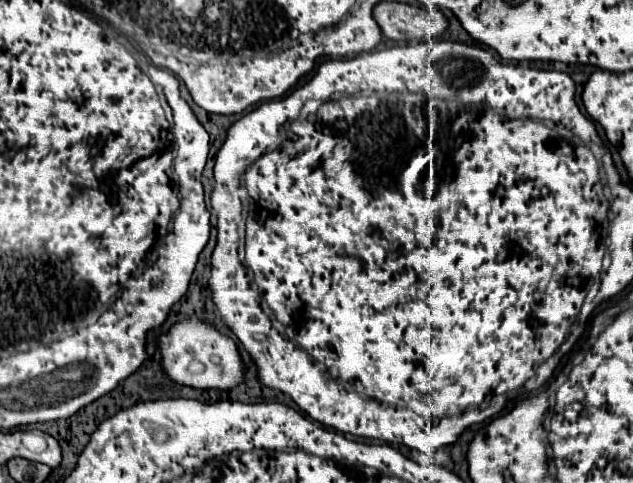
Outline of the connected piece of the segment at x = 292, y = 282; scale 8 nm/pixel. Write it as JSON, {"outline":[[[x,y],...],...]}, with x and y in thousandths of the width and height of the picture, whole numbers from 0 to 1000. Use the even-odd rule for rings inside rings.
{"outline":[[[686,81],[659,93],[635,85],[618,97],[569,110],[556,122],[518,122],[502,135],[499,155],[487,172],[464,184],[458,197],[419,209],[398,234],[376,246],[360,267],[357,292],[341,321],[341,383],[332,404],[332,420],[344,441],[344,503],[335,524],[335,561],[329,590],[344,656],[351,673],[367,685],[370,702],[385,718],[385,727],[398,739],[408,793],[452,814],[480,855],[487,855],[506,880],[524,884],[537,896],[597,909],[607,917],[629,917],[673,942],[686,942],[692,930],[720,917],[724,905],[746,880],[787,859],[790,843],[774,834],[780,818],[796,818],[803,810],[821,805],[837,781],[847,776],[850,756],[856,756],[900,694],[900,673],[916,648],[916,636],[929,607],[929,590],[951,561],[964,420],[954,408],[938,408],[938,387],[948,379],[948,337],[923,300],[929,292],[948,296],[948,284],[938,255],[929,251],[926,238],[919,238],[910,213],[910,172],[900,155],[885,147],[799,135],[780,122],[780,114],[761,97]],[[581,188],[585,201],[547,205],[550,213],[556,213],[559,242],[537,242],[537,263],[512,263],[499,238],[479,242],[483,244],[480,251],[461,251],[455,263],[449,263],[455,248],[477,246],[474,236],[480,209],[504,207],[510,213],[515,205]],[[742,213],[761,213],[771,222],[736,230],[736,217]],[[853,246],[875,246],[882,263],[894,263],[894,280],[891,267],[875,271],[875,263],[863,263],[863,255],[856,255]],[[382,362],[385,387],[404,420],[404,437],[389,449],[389,553],[401,565],[401,586],[408,590],[411,611],[404,598],[395,598],[389,553],[379,545],[373,520],[376,466],[370,453],[379,453],[382,445],[382,420],[376,404],[382,387]],[[411,623],[420,623],[436,660],[452,677],[452,694],[461,698],[461,706],[474,714],[474,723],[458,714],[452,698],[430,677],[427,660],[411,636]]]}

